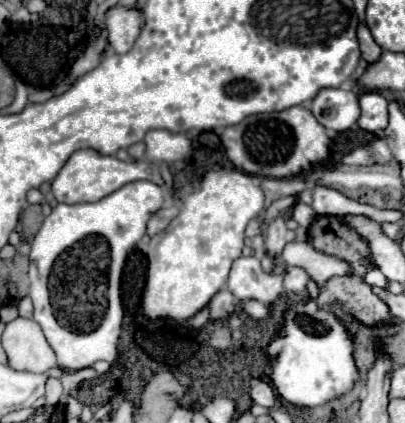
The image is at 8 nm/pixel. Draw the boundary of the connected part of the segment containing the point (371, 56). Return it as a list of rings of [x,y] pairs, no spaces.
[[[363,22],[357,24],[357,40],[359,40],[359,48],[361,48],[363,60],[365,62],[375,62],[379,58],[379,54],[381,54],[381,48],[375,44],[369,28]]]

